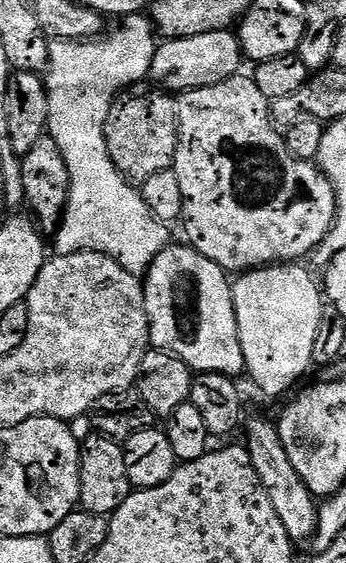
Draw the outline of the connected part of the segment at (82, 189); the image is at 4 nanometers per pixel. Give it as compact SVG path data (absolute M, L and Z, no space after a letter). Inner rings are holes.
M149 26L117 28L111 32L98 35L91 40L53 40L49 45L47 132L59 146L59 150L63 150L63 158L69 171L69 201L55 233L57 239L55 252L59 256L76 252L102 252L115 262L119 262L119 266L123 266L132 276L141 278L149 271L155 257L170 243L170 229L154 218L147 202L143 202L140 191L121 175L115 162L111 162L111 154L107 150L105 123L114 100L125 89L142 83L149 76L151 62L157 53L158 41L153 40L155 32Z

